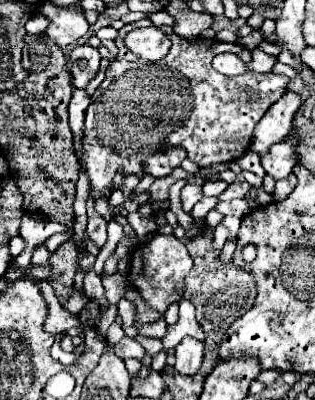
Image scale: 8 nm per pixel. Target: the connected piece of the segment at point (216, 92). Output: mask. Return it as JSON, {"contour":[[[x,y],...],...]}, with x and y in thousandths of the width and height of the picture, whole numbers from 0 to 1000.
{"contour":[[[514,65],[514,75],[546,95],[540,130],[508,155],[470,155],[432,145],[419,130],[400,130],[394,105],[368,100],[375,140],[368,155],[356,155],[337,175],[330,205],[311,215],[311,225],[292,235],[292,255],[273,275],[267,295],[267,335],[260,335],[260,420],[273,440],[286,445],[286,485],[298,500],[343,490],[356,480],[356,450],[368,430],[387,430],[387,440],[438,440],[451,445],[457,430],[457,400],[495,380],[514,380],[521,365],[571,365],[590,375],[597,395],[622,405],[635,420],[679,415],[692,405],[730,405],[762,395],[794,370],[800,325],[819,310],[819,300],[844,285],[844,275],[902,240],[914,195],[883,190],[870,180],[819,185],[806,175],[781,175],[768,190],[711,190],[673,170],[673,145],[692,130],[743,130],[768,145],[768,155],[794,155],[794,130],[737,105],[692,105],[692,100],[654,100],[654,95],[616,95],[584,100],[559,90],[533,65]]]}

